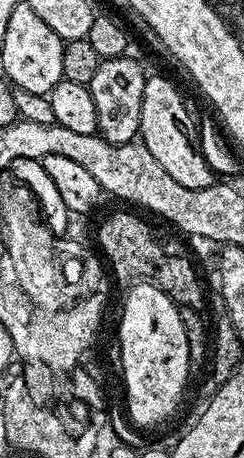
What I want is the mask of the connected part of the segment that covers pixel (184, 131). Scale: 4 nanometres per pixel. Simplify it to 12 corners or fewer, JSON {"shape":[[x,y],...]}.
{"shape":[[165,76],[146,79],[139,136],[179,186],[206,188],[193,116]]}

